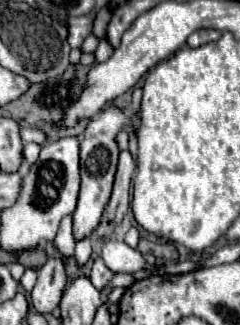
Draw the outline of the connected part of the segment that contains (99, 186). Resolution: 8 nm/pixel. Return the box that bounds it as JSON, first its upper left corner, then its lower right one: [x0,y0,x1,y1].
[72,106,128,240]

